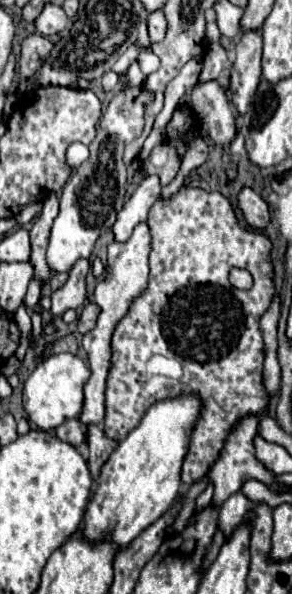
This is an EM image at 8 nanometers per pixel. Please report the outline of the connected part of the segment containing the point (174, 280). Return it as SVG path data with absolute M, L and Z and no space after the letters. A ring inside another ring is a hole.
M183 187L171 199L157 199L155 205L149 209L147 225L151 229L149 285L147 291L133 301L129 313L119 321L113 333L113 367L107 377L107 415L103 421L103 429L109 439L123 441L139 425L153 403L187 393L195 395L201 401L201 411L191 431L189 449L181 469L181 483L191 485L207 475L209 467L219 457L231 427L245 415L255 415L263 411L269 401L261 377L265 355L259 319L271 305L271 297L275 293L271 273L273 265L269 257L271 241L261 231L243 229L239 225L235 209L221 193L191 187ZM231 267L249 271L253 275L253 287L247 291L235 289L227 279ZM157 353L177 357L183 365L183 377L169 378L169 389L167 383L149 383L149 379L145 377L145 363L151 355Z

